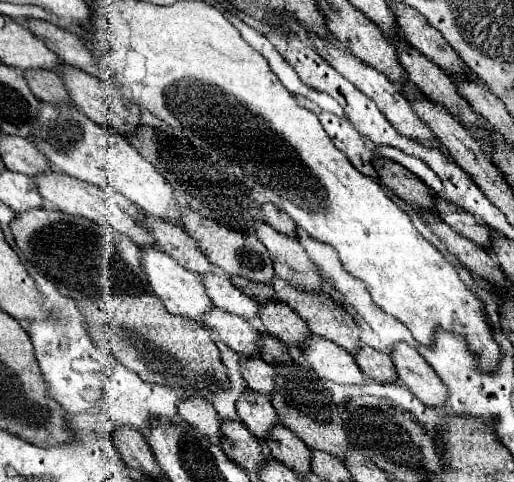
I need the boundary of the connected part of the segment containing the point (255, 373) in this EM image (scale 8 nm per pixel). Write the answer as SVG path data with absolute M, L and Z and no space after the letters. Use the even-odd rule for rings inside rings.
M240 359L240 371L250 389L270 397L274 391L274 367L262 359Z

